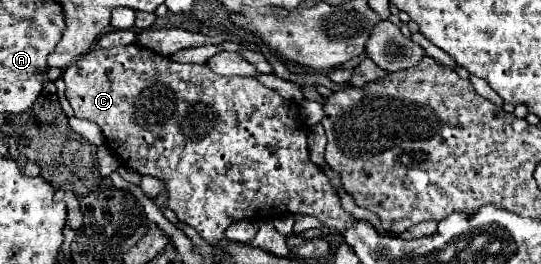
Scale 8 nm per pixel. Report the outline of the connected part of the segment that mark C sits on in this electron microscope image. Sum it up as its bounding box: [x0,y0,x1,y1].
[63,45,357,245]

